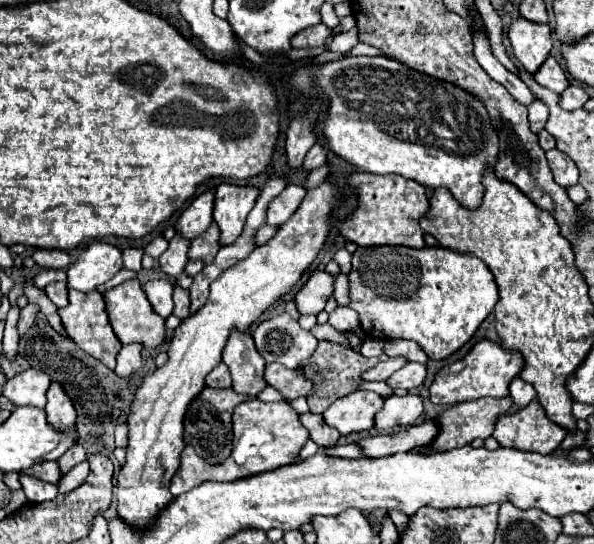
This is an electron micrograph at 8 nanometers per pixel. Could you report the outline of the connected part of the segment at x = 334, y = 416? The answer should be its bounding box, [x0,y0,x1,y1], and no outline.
[322,391,384,435]

